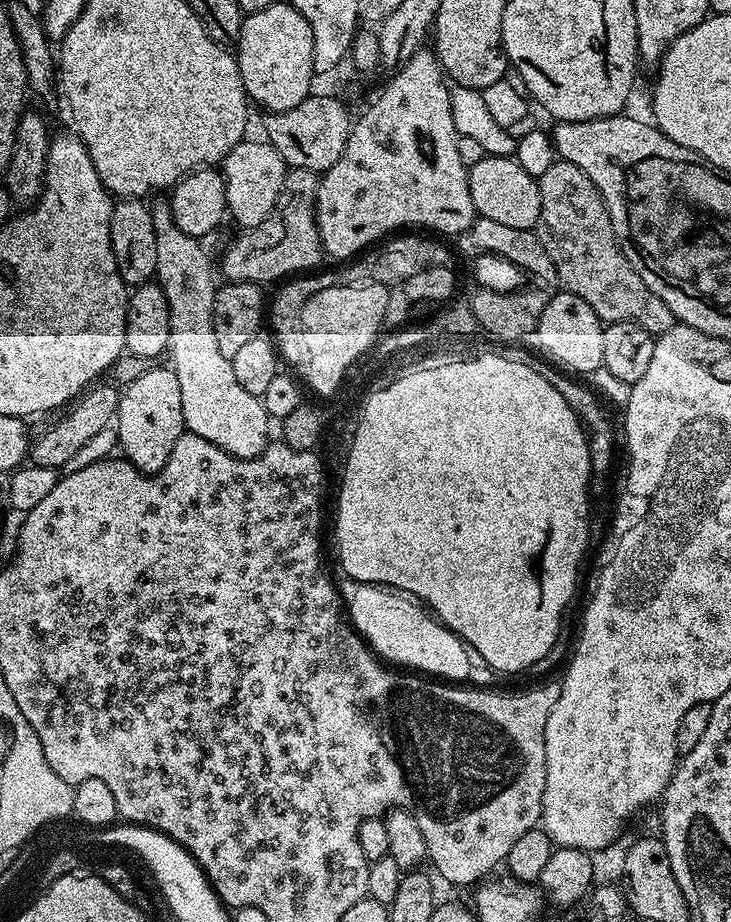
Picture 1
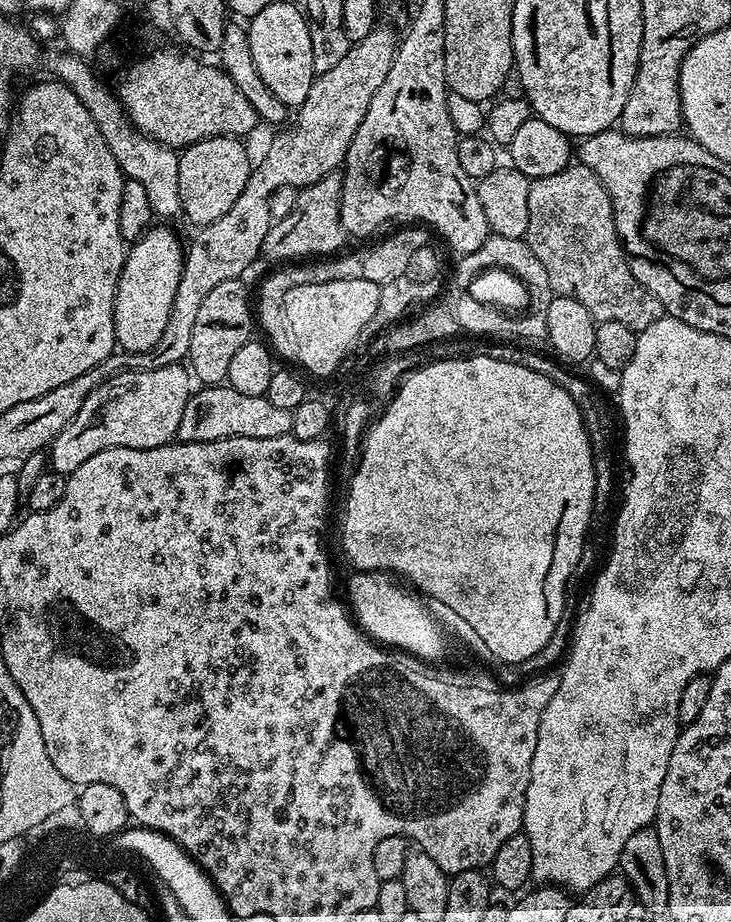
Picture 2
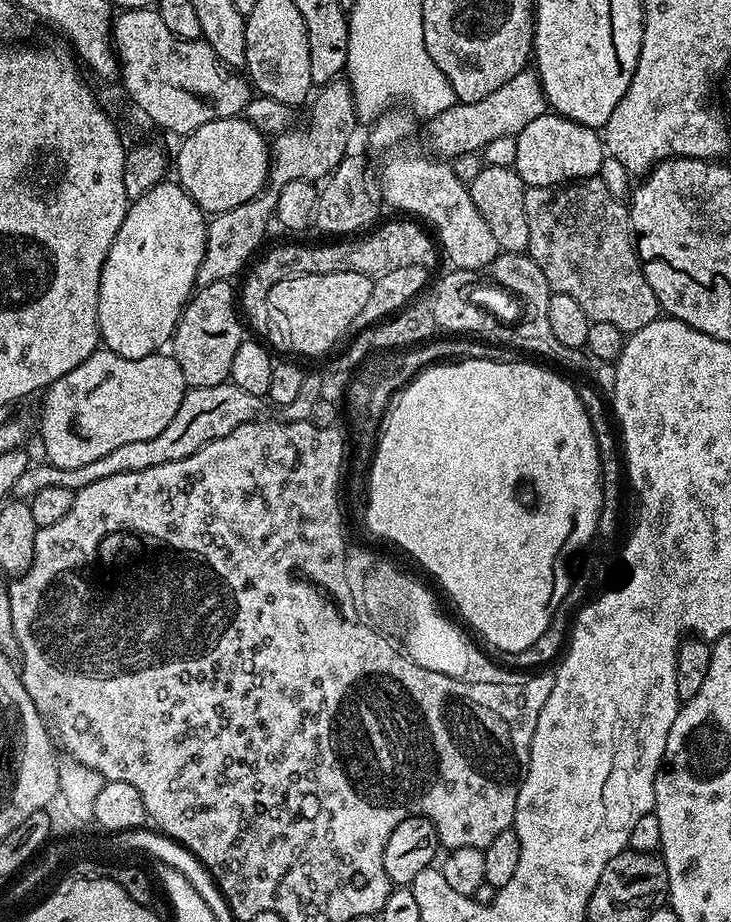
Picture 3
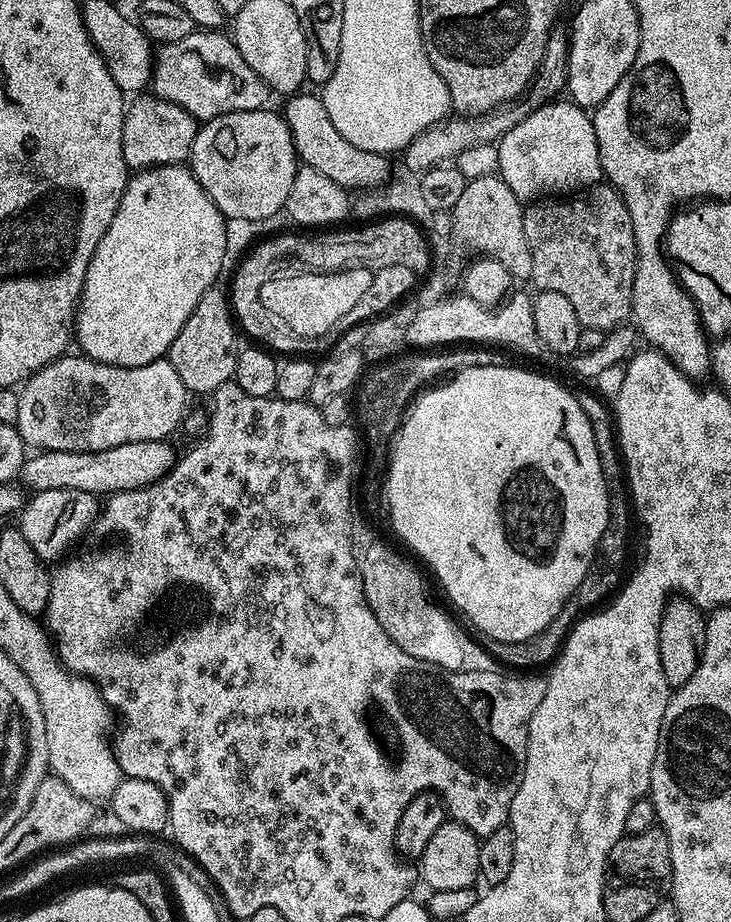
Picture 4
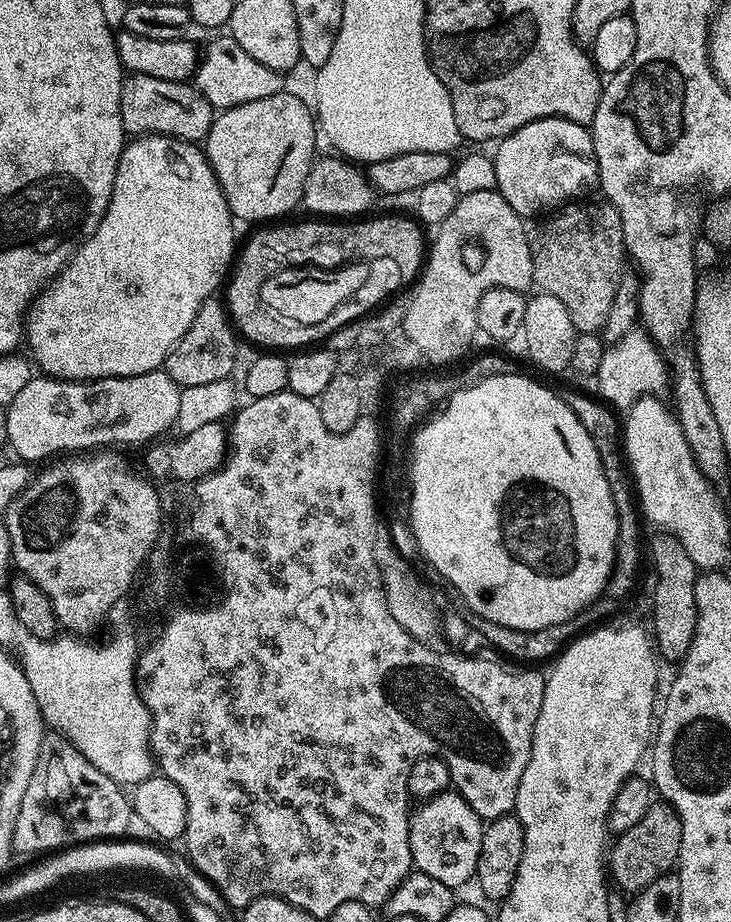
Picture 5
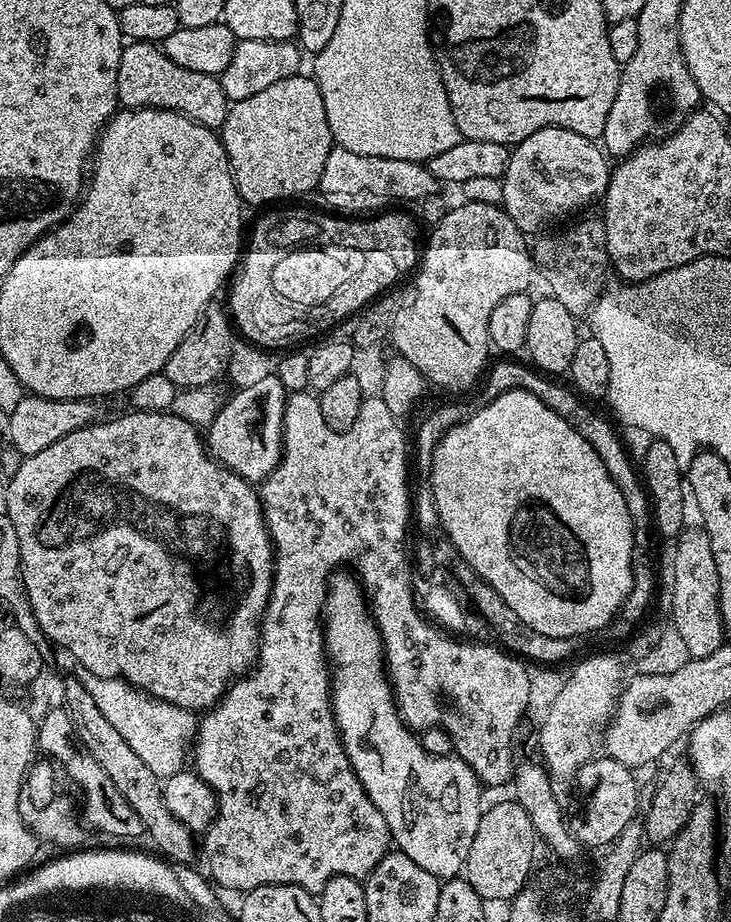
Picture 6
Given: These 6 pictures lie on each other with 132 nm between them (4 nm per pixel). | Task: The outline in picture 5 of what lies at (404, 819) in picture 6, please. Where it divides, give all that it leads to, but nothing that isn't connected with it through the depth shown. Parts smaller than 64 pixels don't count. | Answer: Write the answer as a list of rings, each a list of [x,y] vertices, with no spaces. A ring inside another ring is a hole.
[[[455,790],[431,796],[417,808],[420,809],[411,813],[406,824],[406,839],[410,842],[413,865],[430,874],[430,878],[438,878],[438,882],[448,888],[459,889],[459,884],[466,883],[468,879],[471,881],[476,875],[485,825]]]

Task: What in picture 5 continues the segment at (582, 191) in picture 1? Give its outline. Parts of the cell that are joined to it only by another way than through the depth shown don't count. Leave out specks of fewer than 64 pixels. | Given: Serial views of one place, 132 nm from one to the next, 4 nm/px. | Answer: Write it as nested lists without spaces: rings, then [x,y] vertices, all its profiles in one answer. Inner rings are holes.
[[[584,202],[569,203],[563,210],[544,218],[549,220],[541,219],[536,229],[531,229],[528,245],[534,262],[532,283],[539,291],[554,294],[554,298],[566,306],[577,333],[599,333],[610,314],[610,306],[614,306],[614,298],[620,291],[620,277],[625,271],[622,218],[607,202],[580,203]]]

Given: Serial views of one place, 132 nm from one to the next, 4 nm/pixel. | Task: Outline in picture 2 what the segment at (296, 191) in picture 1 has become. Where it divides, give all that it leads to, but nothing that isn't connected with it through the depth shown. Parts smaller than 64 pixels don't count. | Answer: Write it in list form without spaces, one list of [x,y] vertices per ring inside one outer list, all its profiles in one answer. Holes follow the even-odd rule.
[[[335,171],[326,174],[326,178],[299,189],[290,214],[279,217],[266,234],[263,259],[296,262],[301,258],[327,258],[339,253],[345,247],[344,240],[346,241],[346,233],[340,221],[343,181],[343,175]]]

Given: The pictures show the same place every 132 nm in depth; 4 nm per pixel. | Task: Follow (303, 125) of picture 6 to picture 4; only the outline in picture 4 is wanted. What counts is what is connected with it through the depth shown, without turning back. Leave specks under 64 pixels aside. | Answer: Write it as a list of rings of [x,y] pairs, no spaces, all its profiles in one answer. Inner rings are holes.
[[[267,107],[245,112],[222,114],[213,120],[203,121],[197,127],[194,146],[190,157],[192,173],[198,178],[202,190],[218,206],[218,210],[229,221],[232,220],[268,220],[285,211],[284,203],[290,198],[290,185],[298,167],[296,147],[279,111],[268,112]]]

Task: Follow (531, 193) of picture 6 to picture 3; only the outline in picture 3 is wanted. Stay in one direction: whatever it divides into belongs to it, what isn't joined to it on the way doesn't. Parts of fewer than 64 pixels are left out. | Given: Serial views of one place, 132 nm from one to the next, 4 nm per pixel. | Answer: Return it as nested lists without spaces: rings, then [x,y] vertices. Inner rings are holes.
[[[545,114],[534,118],[530,126],[526,126],[515,137],[517,144],[516,173],[529,188],[555,188],[558,184],[566,184],[577,180],[590,180],[601,175],[600,167],[606,161],[606,149],[601,133],[594,128],[587,128],[565,116]]]

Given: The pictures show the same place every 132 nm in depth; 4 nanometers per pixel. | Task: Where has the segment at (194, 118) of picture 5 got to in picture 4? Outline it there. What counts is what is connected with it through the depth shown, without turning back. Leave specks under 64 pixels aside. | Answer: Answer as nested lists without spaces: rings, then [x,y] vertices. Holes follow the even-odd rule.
[[[140,94],[127,105],[122,126],[122,158],[129,169],[184,164],[191,157],[198,122],[182,106],[155,94]]]

